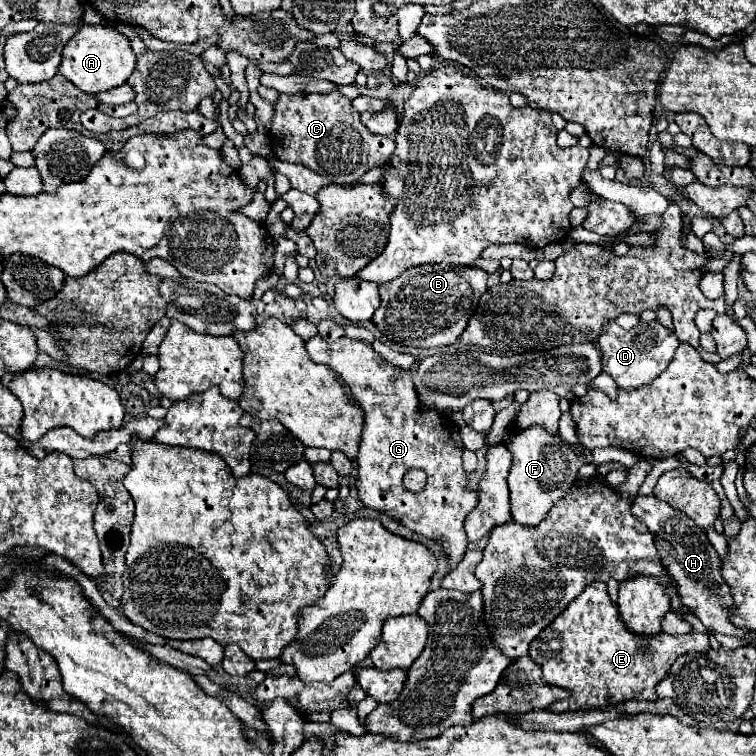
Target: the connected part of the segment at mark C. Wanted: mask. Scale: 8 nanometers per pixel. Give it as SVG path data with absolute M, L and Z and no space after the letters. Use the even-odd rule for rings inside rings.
M337 89L327 95L281 93L273 107L275 117L269 131L273 153L281 161L301 163L337 185L355 183L365 171L383 165L395 149L395 141L391 137L375 135L361 123L351 101Z

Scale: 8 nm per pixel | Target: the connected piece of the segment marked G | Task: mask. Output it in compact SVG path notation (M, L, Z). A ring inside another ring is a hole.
M317 335L305 341L305 349L311 361L327 365L351 387L355 401L365 411L363 439L357 455L359 473L355 479L359 499L367 507L399 519L405 527L441 541L453 569L469 545L463 521L477 505L477 495L467 489L467 475L461 465L463 441L459 437L459 427L451 417L447 421L445 415L435 415L435 411L423 415L419 411L411 371L387 363L369 343L349 337L327 343ZM409 469L423 469L427 473L427 485L421 493L405 489L403 475Z

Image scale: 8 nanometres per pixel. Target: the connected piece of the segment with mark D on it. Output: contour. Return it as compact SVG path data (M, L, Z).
M657 319L651 323L639 321L633 329L623 329L615 321L607 321L601 329L601 335L597 339L599 349L603 353L603 371L609 373L619 387L623 389L635 389L643 383L651 383L655 375L667 369L669 359L673 357L677 349L677 335L673 329L667 329Z

